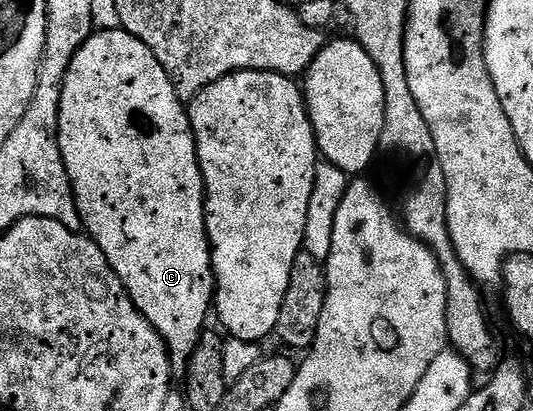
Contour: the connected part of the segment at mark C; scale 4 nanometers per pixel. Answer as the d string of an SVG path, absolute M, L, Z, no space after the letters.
M96 31L70 63L66 73L64 88L60 94L60 133L56 136L62 161L66 165L68 179L72 183L72 192L76 198L76 208L80 214L80 222L88 238L93 239L102 249L106 261L114 269L114 273L128 290L128 296L134 305L143 313L154 330L164 338L164 343L172 356L172 370L180 373L185 370L192 350L200 342L205 330L204 322L214 307L214 276L212 273L212 249L208 245L208 230L204 224L204 178L200 172L200 162L196 156L196 142L192 136L192 122L188 120L185 104L178 97L170 77L166 77L166 69L158 65L158 57L150 53L150 49L138 37L129 31Z

